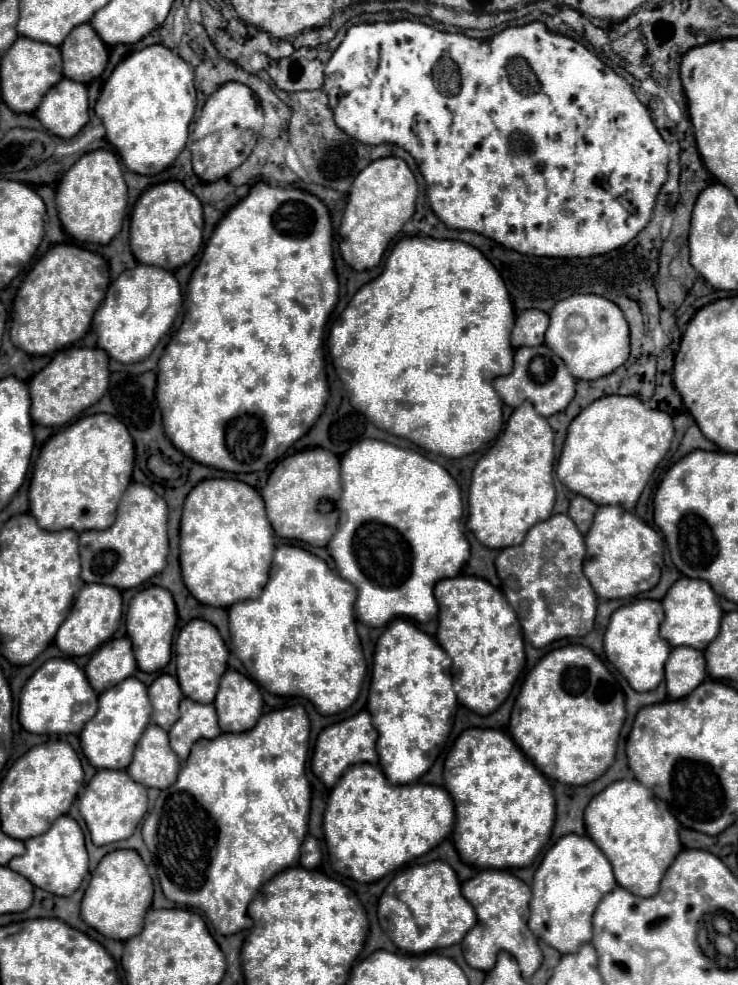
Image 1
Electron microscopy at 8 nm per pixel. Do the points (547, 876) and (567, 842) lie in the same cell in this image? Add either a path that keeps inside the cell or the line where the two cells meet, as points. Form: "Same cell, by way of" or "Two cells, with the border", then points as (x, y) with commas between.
Same cell, by way of (559, 881)

